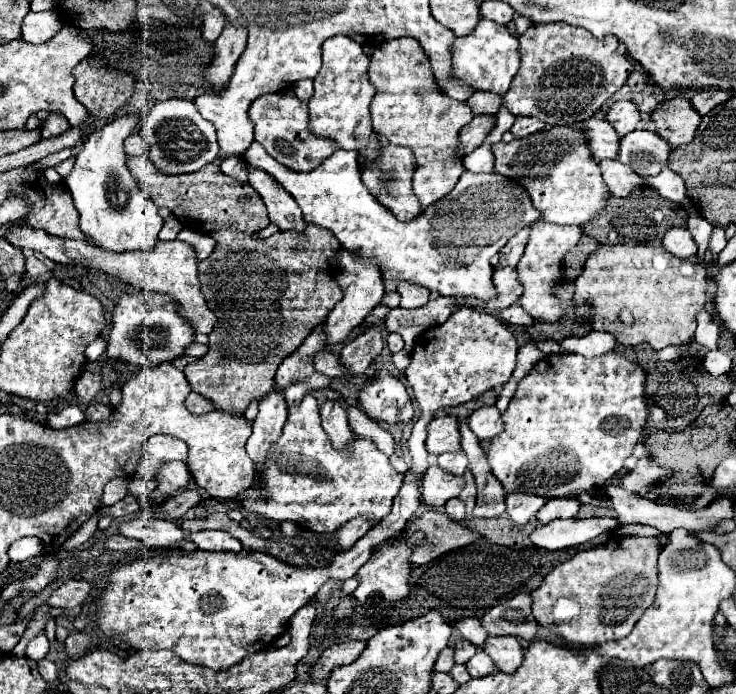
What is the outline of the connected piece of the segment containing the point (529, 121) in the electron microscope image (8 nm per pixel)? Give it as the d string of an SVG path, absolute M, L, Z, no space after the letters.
M518 116L516 122L514 122L514 126L510 128L510 132L512 132L516 138L524 138L524 136L528 136L528 134L534 134L534 132L542 130L542 128L544 128L544 122L542 122L542 120L534 118L534 116Z

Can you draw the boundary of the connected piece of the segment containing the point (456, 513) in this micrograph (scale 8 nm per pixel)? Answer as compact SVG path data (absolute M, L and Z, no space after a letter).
M452 498L444 504L444 510L454 520L464 520L464 502L460 498Z

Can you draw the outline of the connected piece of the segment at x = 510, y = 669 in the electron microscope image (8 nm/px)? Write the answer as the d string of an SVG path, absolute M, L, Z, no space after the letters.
M488 636L482 650L504 674L514 674L524 660L524 648L514 636Z

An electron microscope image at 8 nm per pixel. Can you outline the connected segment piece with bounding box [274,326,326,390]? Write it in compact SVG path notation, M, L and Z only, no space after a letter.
M318 326L304 340L304 344L280 364L280 368L276 370L276 378L274 378L274 382L276 382L274 390L284 390L284 388L292 386L292 384L306 382L310 378L310 374L314 372L312 356L316 352L320 352L324 346L326 344L324 344L324 336L322 336L322 326Z

